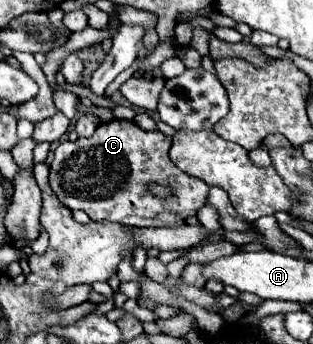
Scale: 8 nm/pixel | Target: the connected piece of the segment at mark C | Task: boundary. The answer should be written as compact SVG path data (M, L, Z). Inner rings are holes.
M107 121L101 123L91 137L79 137L75 143L65 141L55 149L55 159L51 163L51 189L69 209L85 211L91 221L115 221L131 227L170 227L183 225L187 217L197 215L205 205L209 185L197 177L191 177L177 169L169 159L171 139L161 131L143 131L133 121ZM147 183L173 185L173 197L159 199L147 191Z

